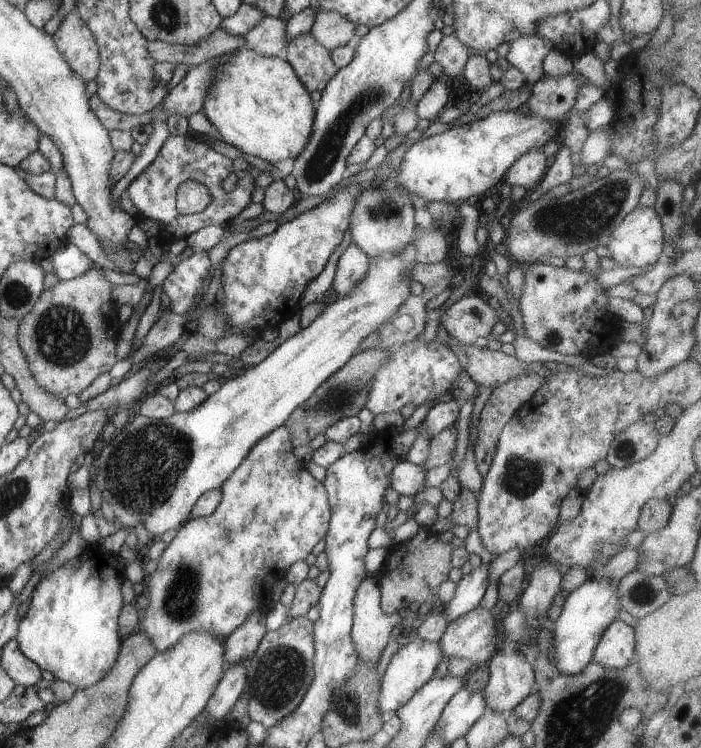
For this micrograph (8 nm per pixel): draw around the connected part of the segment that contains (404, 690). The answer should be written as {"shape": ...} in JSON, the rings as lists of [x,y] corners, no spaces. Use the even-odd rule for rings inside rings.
{"shape":[[[412,636],[408,645],[401,646],[393,654],[384,676],[381,678],[379,696],[379,709],[381,714],[386,711],[397,711],[410,697],[423,685],[426,684],[443,660],[443,650],[440,641],[430,642]]]}

